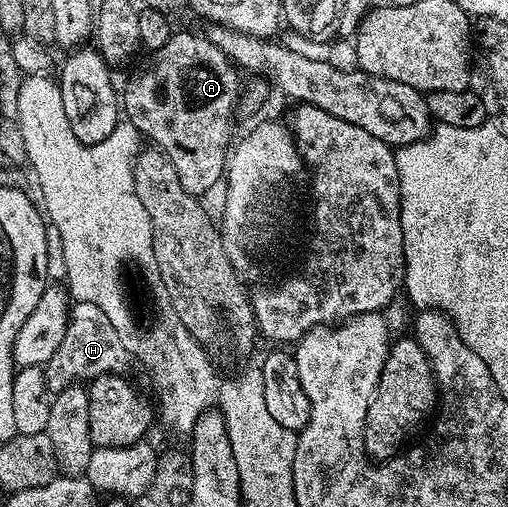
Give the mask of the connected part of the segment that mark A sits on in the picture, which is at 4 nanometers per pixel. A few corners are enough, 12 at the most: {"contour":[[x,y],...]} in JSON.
{"contour":[[176,31],[121,92],[193,197],[224,179],[240,69]]}

